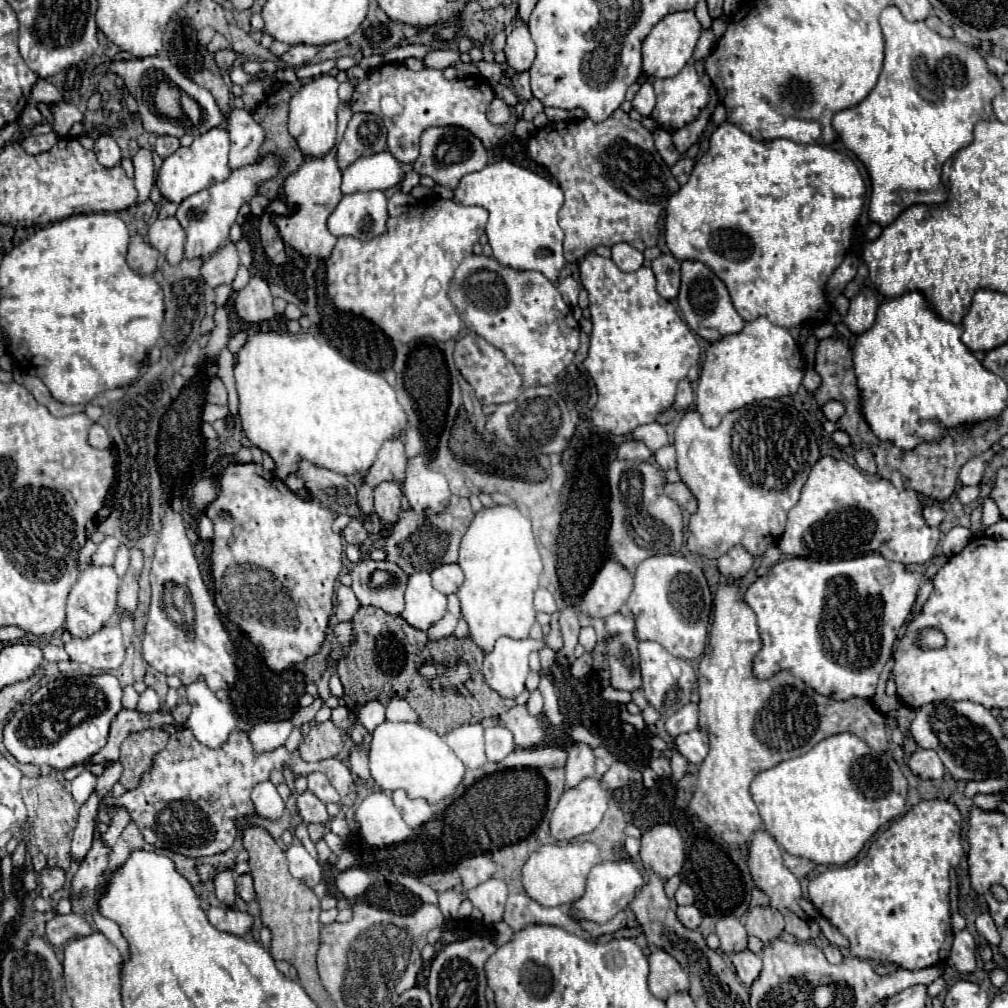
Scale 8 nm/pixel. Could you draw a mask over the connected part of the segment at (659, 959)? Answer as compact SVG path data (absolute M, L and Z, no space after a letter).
M653 948L649 954L649 968L649 990L659 1000L665 1000L671 992L683 992L689 988L687 972L665 950Z

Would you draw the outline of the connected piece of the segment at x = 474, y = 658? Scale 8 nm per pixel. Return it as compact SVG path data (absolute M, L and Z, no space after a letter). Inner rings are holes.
M361 606L351 622L353 622L353 636L355 636L353 646L349 646L347 656L343 656L337 662L337 674L345 688L343 700L349 710L355 710L357 706L363 706L369 700L387 702L391 696L399 696L399 698L405 698L417 710L421 722L427 728L431 728L433 732L441 736L451 732L457 726L475 724L485 718L485 708L483 708L485 704L481 704L485 700L481 696L479 698L475 696L475 694L481 694L477 684L485 684L481 674L481 662L485 652L471 640L471 636L465 636L461 640L457 636L429 640L429 636L423 630L409 626L401 616L391 616L383 612L381 608L373 608L373 606L367 606L367 608ZM457 656L465 658L473 666L471 694L463 696L459 692L453 692L453 694L447 692L447 696L443 696L443 692L431 692L431 688L423 684L423 678L417 672L419 664L425 658L453 660Z

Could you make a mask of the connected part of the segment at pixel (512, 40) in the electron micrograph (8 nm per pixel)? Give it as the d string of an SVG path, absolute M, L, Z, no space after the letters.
M515 16L515 28L511 34L507 34L507 44L505 44L505 58L507 58L507 68L503 70L505 78L513 78L521 72L527 72L533 66L535 60L535 44L531 40L527 24L521 20L521 16Z

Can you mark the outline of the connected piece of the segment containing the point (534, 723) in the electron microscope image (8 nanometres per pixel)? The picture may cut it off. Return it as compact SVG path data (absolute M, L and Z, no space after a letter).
M513 706L507 714L501 714L497 726L511 730L517 748L535 748L545 742L547 726L527 712L527 706Z

